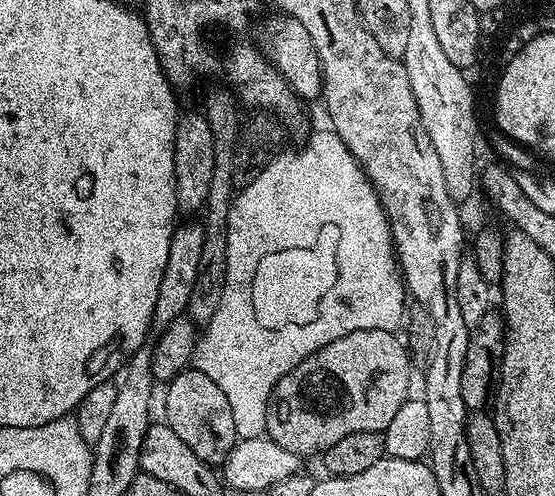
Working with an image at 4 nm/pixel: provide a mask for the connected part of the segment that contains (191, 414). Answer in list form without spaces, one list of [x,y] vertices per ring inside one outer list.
[[[192,367],[173,377],[166,389],[165,423],[199,458],[212,465],[222,464],[239,439],[227,395],[209,375]]]

